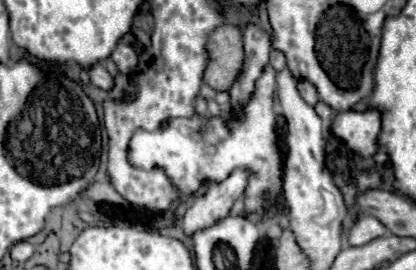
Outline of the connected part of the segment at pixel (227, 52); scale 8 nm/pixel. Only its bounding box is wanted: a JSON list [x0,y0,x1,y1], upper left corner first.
[204,25,244,91]

